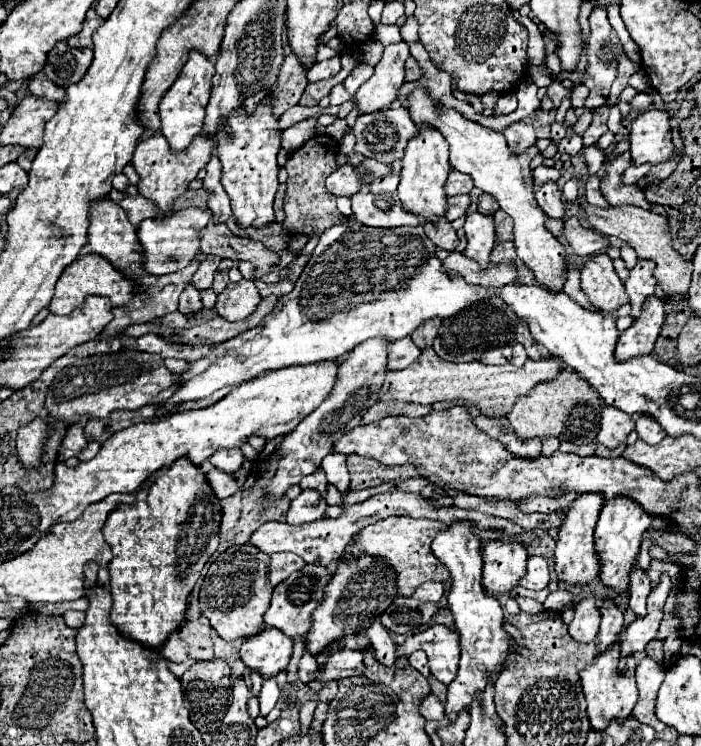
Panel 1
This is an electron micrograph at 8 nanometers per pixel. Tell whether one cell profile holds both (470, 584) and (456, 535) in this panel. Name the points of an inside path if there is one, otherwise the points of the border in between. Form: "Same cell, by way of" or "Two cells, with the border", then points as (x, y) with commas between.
Same cell, by way of (470, 579)

